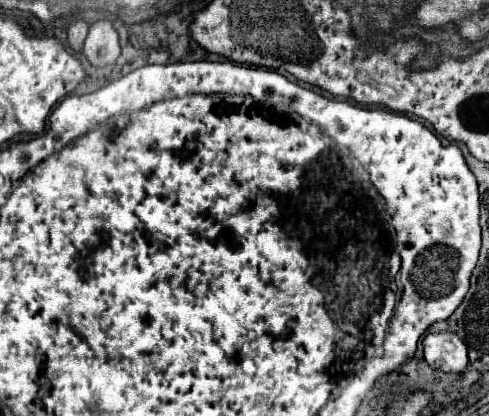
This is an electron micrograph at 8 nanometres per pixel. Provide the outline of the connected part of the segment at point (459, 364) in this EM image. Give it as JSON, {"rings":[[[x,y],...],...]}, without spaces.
{"rings":[[[434,331],[424,337],[424,359],[432,369],[462,373],[466,369],[466,345],[452,331]]]}

